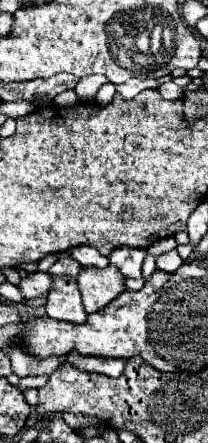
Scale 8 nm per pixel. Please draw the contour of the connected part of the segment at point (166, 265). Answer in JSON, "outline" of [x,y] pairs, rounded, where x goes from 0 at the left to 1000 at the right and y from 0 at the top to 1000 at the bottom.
{"outline":[[[846,562],[788,571],[788,576],[769,576],[769,580],[750,585],[760,607],[769,607],[769,612],[798,612],[798,616],[837,616],[875,594],[885,594],[885,589],[865,585],[865,576],[856,576]]]}

